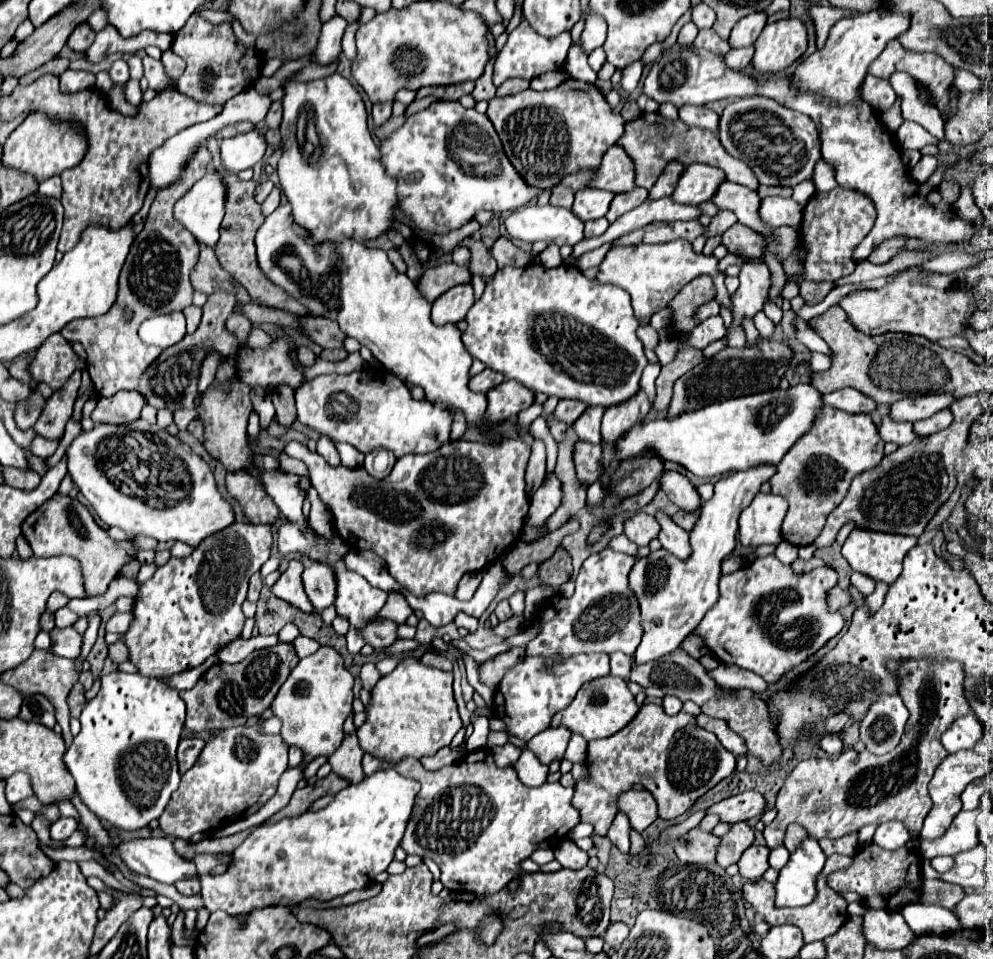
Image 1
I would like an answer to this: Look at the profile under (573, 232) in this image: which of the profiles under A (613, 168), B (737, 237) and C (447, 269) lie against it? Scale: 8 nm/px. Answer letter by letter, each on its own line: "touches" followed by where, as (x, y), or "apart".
A: apart
B: apart
C: apart

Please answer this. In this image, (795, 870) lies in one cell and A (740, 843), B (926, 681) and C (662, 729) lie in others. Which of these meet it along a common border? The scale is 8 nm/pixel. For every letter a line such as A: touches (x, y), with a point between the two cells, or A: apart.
A: apart
B: touches (813, 838)
C: apart

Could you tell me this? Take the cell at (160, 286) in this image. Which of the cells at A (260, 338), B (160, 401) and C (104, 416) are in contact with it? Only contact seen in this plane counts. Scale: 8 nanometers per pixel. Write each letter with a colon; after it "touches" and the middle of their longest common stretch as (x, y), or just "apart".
A: apart
B: touches (147, 368)
C: touches (118, 391)

